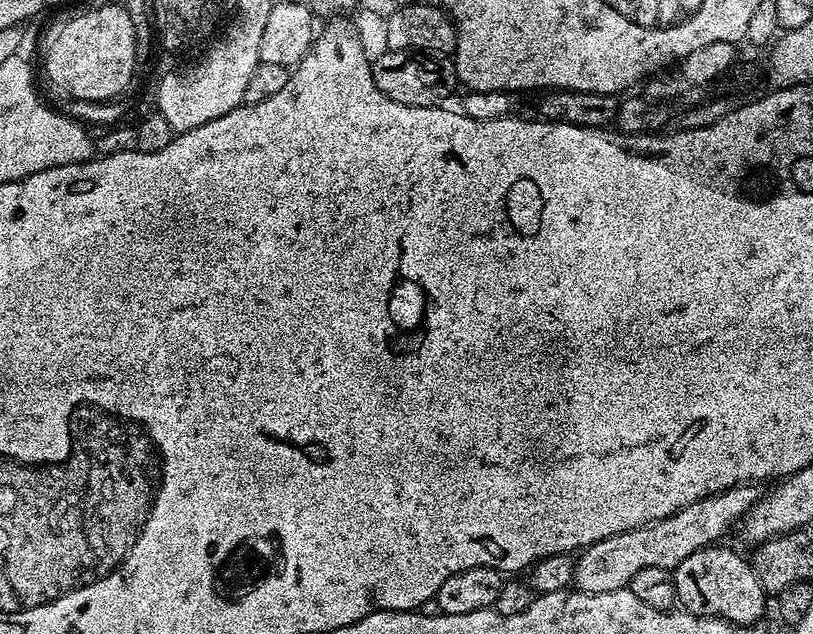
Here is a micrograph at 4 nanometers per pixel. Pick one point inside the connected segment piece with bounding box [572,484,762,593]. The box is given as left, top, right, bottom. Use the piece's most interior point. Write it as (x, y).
(608, 565)

